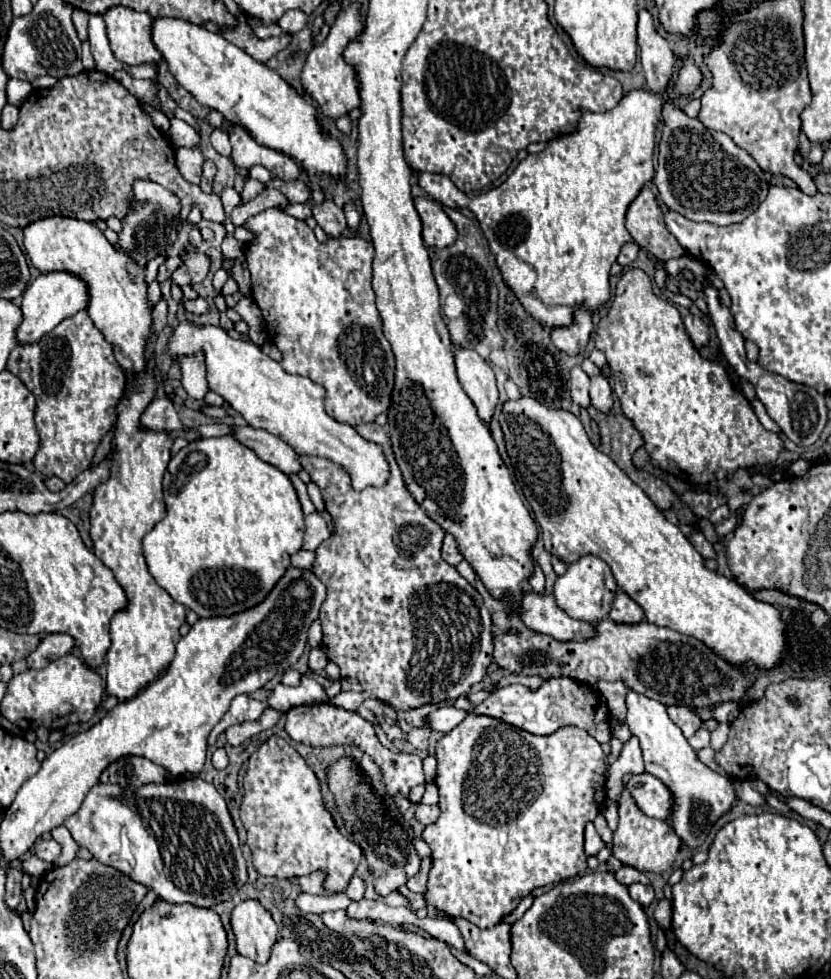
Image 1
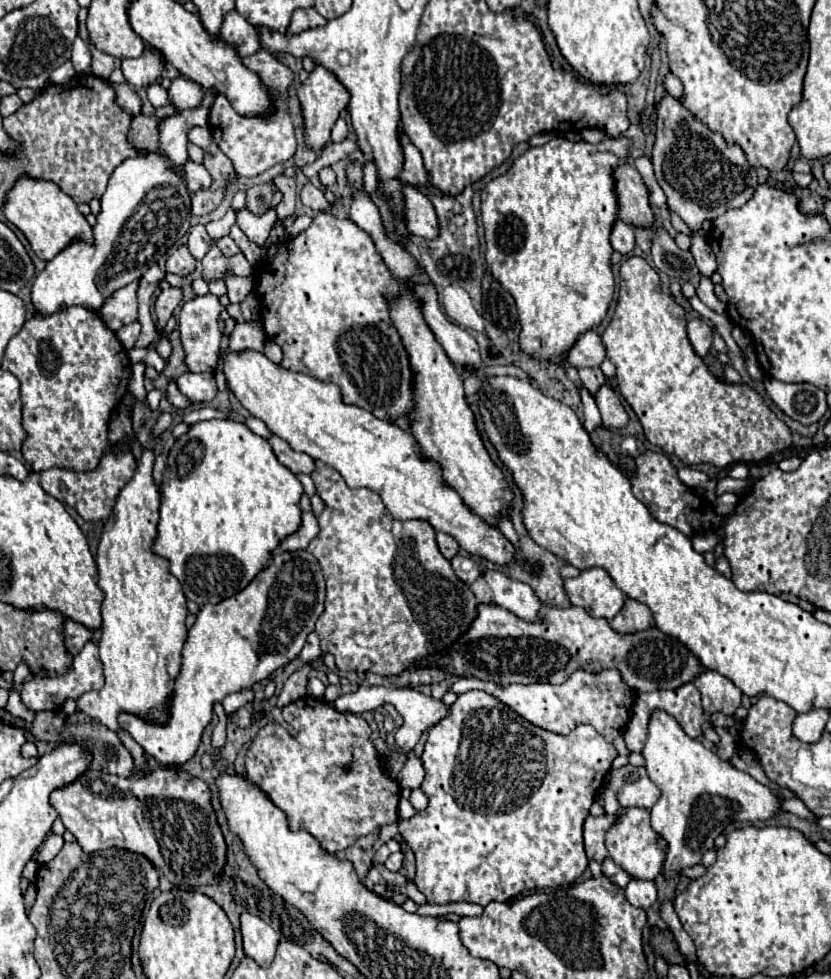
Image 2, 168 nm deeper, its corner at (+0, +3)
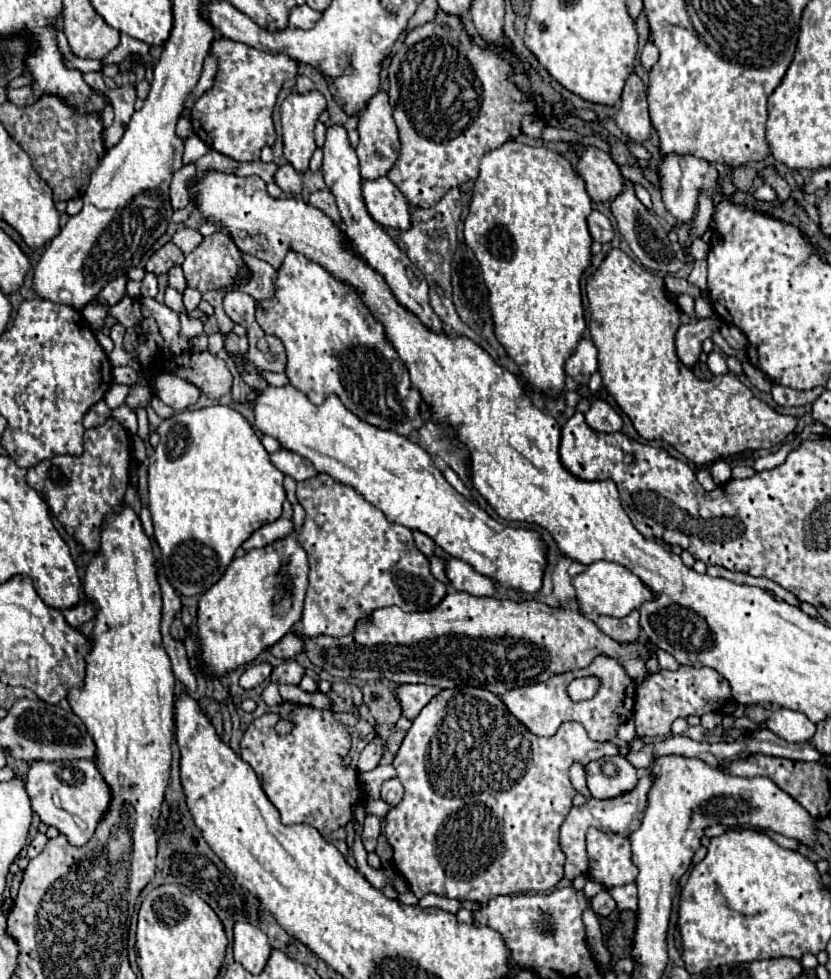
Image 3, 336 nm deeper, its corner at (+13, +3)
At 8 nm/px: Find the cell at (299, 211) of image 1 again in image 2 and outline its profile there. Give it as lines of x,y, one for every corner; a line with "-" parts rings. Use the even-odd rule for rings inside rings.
237,192
235,198
233,198
233,204
231,204
237,220
235,224
247,234
247,238
251,242
255,242
257,246
263,246
267,236
269,236
269,230
271,226
275,224
275,210
271,210
271,214
251,214
245,206
245,192

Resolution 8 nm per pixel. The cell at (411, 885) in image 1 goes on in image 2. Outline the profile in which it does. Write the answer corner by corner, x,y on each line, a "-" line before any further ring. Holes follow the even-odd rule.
399,840
399,844
401,844
401,852
403,852
403,866
401,866
399,872
401,872
407,880
413,880
413,878
415,878
415,856
413,856
411,848
409,848
403,840

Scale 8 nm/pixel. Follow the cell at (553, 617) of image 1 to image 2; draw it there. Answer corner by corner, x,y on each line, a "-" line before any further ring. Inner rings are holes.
487,570
481,574
481,578
493,590
493,604
507,608
523,620
539,620
537,610
543,604
527,584
515,582
497,570

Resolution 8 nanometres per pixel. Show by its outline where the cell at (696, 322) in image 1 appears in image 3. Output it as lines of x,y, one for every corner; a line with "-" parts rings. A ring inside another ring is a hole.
718,316
682,324
676,332
676,354
680,362
686,366
692,366
702,352
702,342
710,338
716,328
720,328

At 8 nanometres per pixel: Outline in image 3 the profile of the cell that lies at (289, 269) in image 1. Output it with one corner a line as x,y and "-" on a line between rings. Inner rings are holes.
288,252
276,274
274,296
258,302
256,320
266,334
278,336
282,340
288,356
284,374
288,376
292,386
296,386
310,398
310,402
322,404
326,394
336,394
342,404
360,420
384,430
394,430
402,436
408,436
412,430
418,430
422,426
422,416
418,414
422,396
410,382
408,368
400,360
396,348
390,344
386,328
366,308
360,292
354,286
334,278
320,264
312,262
300,252

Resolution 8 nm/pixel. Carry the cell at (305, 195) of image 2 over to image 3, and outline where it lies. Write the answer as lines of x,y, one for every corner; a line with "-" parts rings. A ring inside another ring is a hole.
290,164
278,168
278,172
276,172
276,184
288,196
298,196
302,192
302,178
300,178
300,174

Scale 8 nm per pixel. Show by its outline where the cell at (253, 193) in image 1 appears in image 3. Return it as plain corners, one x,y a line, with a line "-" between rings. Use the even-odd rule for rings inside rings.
216,232
186,256
182,270
188,288
206,292
232,284
232,276
240,266
242,258
236,244
224,232

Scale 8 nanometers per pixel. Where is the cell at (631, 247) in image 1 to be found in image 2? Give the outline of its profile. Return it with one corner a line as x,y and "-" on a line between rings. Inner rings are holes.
615,220
613,222
613,228
611,228
611,246
621,252
621,254
627,254
633,250
635,246
635,236
633,236
633,226
625,224
623,220

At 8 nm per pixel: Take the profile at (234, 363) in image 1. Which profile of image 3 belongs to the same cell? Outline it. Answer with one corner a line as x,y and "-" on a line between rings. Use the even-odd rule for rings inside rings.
292,384
254,390
256,398
252,402
252,412
256,428
266,436
276,438
282,448
304,456
318,472
358,490
372,506
380,508
390,522
424,532
444,552
468,562
476,572
490,576
506,588
530,594
542,588
546,558
540,536
532,530
502,526
478,504
460,496
444,480
424,448
398,432
382,430
358,420
338,396
326,396
326,400
316,406

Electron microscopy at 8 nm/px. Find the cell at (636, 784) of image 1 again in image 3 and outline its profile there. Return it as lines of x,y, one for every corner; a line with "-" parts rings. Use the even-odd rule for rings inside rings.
604,756
586,764
584,770
590,794
598,800
618,798
638,784
638,770
624,756

